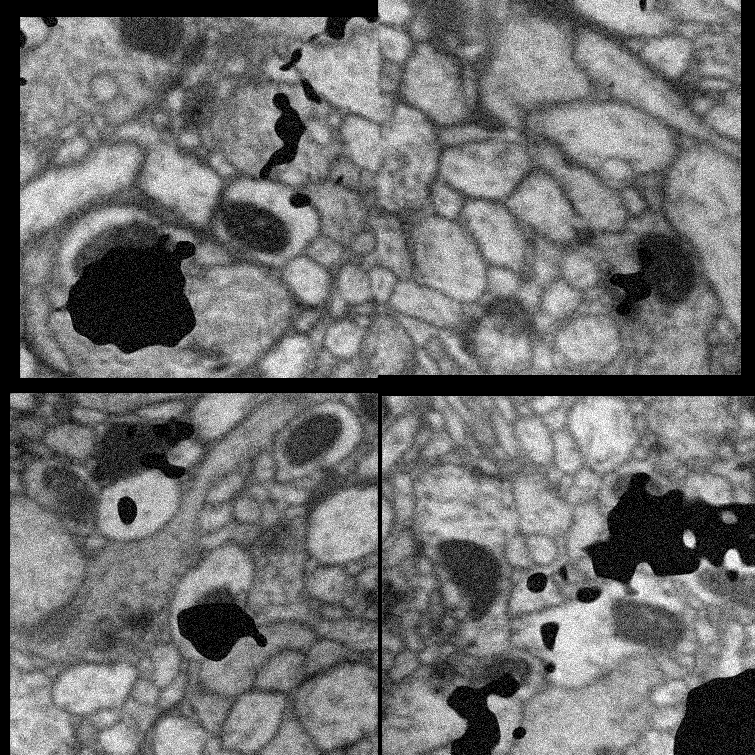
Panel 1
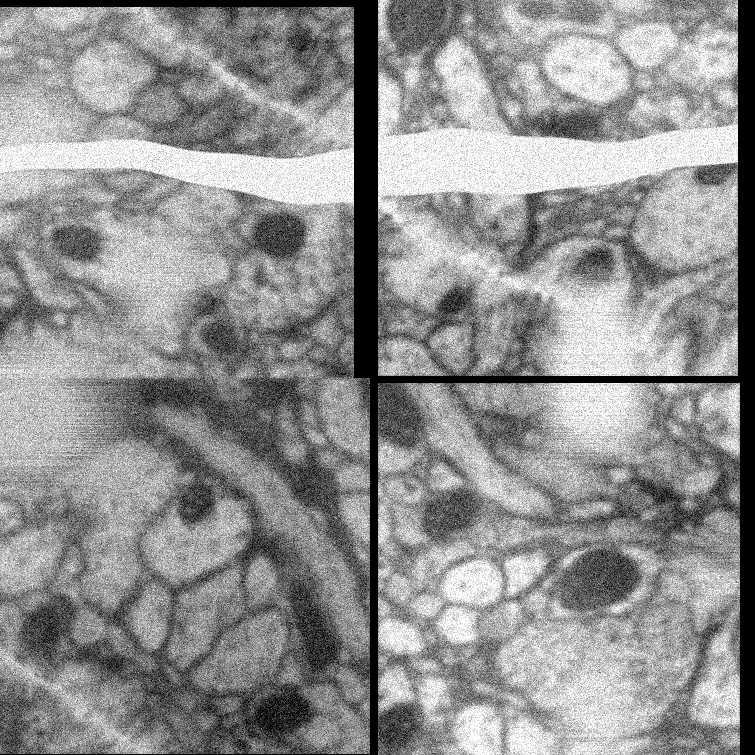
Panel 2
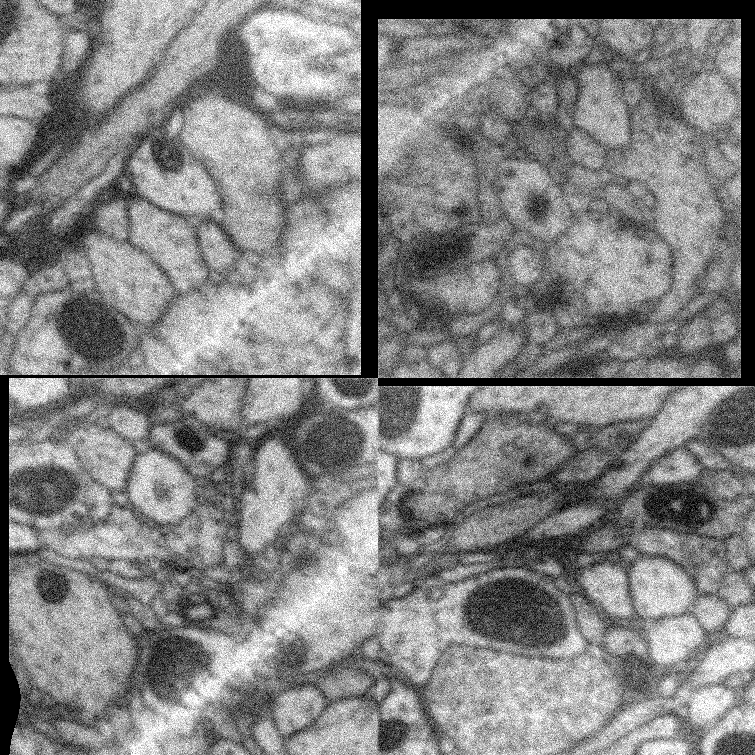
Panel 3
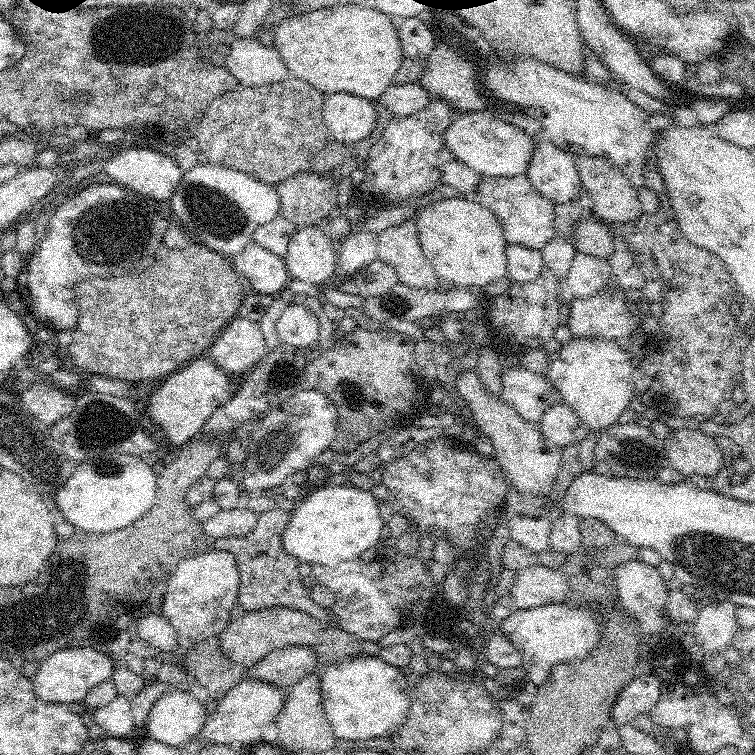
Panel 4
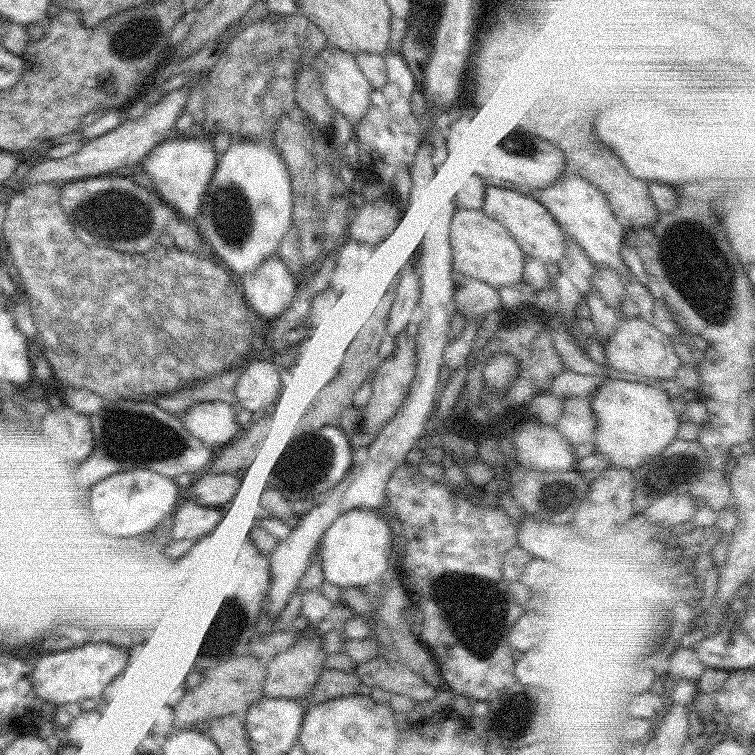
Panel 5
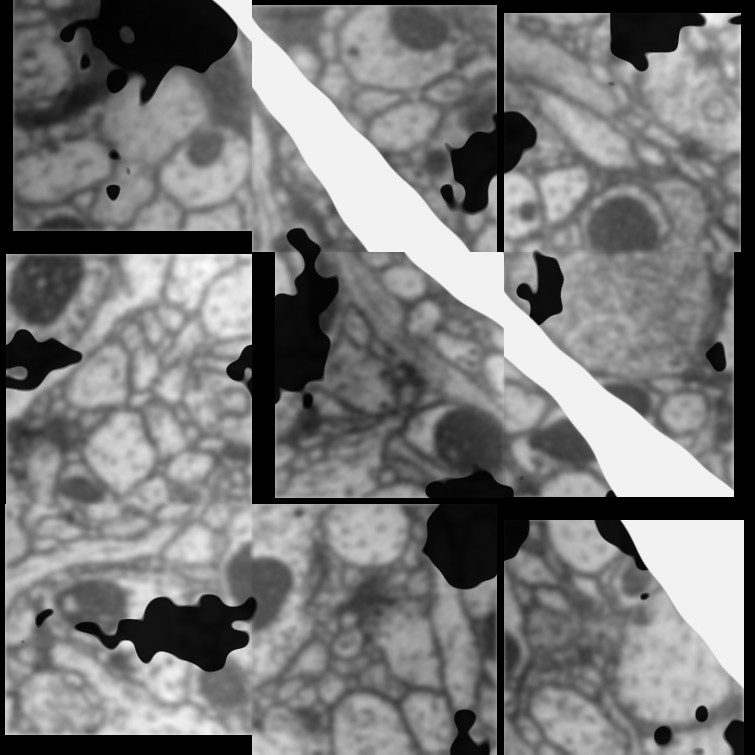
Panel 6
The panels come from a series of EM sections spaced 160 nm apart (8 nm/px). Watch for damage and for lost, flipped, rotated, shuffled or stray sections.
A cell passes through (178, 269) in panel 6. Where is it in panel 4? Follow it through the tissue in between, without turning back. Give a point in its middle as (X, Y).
(526, 217)

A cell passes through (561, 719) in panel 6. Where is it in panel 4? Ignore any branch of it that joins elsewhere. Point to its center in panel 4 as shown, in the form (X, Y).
(65, 676)

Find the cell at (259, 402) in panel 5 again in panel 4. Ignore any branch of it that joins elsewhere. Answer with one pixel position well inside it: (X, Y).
(240, 345)

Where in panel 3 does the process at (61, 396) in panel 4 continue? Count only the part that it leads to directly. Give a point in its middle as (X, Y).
(103, 456)

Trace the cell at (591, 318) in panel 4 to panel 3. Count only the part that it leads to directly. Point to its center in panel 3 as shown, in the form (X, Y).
(620, 34)

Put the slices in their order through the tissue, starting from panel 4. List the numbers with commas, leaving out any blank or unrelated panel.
4, 1, 5, 6, 2, 3

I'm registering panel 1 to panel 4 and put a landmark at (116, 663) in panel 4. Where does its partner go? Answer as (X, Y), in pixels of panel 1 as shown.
(118, 676)

